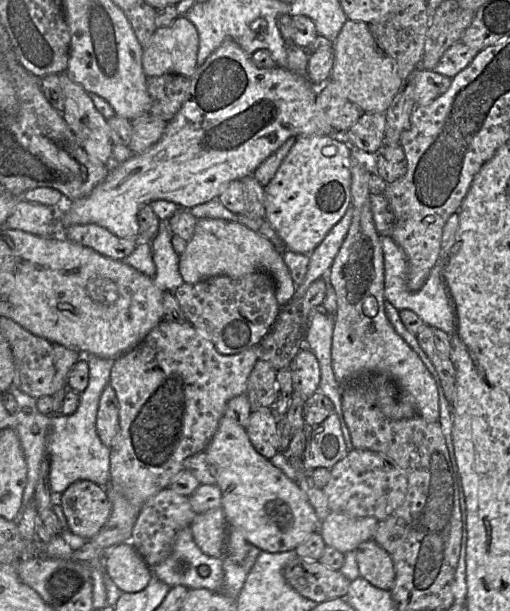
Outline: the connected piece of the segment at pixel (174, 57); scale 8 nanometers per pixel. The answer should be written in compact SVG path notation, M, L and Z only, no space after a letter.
M179 16L172 24L159 27L148 45L143 48L142 67L147 77L164 74L178 74L191 78L197 70L199 35L196 27L184 16Z

